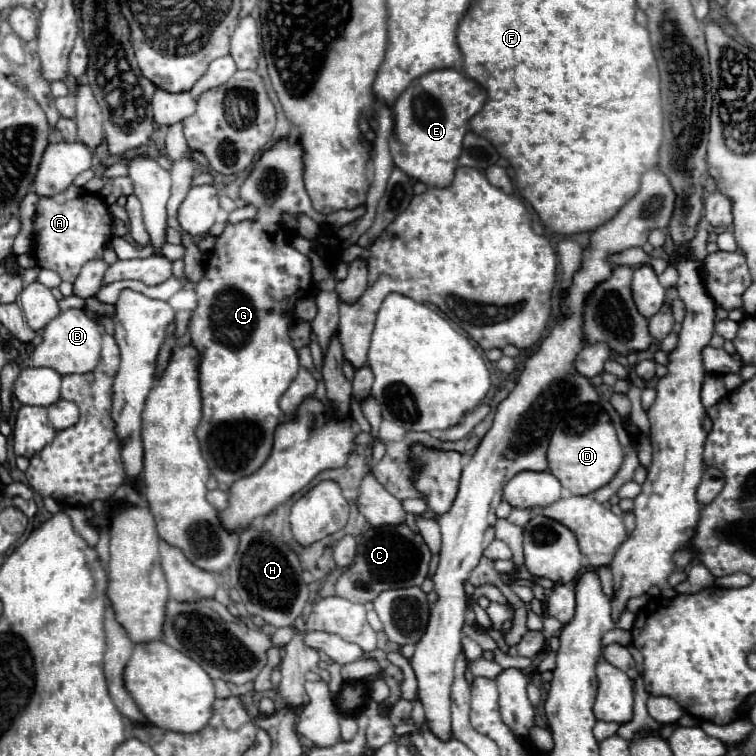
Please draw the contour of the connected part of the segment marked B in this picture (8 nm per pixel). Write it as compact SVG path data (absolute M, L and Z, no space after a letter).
M83 309L61 311L43 329L43 343L39 343L31 355L33 367L51 367L59 375L69 373L89 373L97 367L101 353L101 329L95 319L91 319Z

